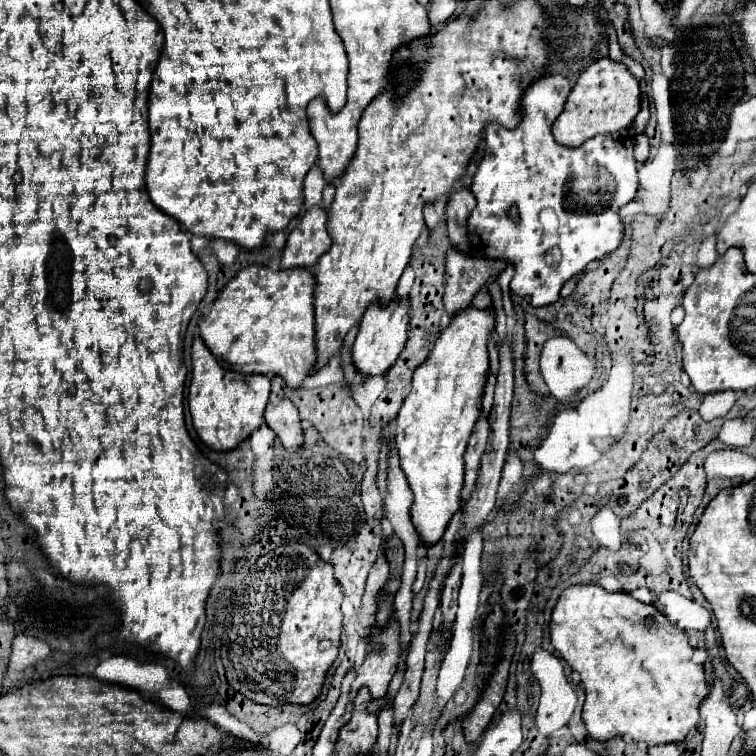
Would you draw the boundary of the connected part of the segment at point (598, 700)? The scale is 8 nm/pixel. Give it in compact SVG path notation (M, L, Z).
M571 585L567 587L551 613L549 623L551 643L567 661L567 665L581 675L585 689L583 723L589 735L597 741L623 735L643 745L677 743L699 723L699 701L709 693L705 685L705 671L693 661L693 647L685 631L669 623L669 619L653 605L641 603L627 591L609 593L601 585Z

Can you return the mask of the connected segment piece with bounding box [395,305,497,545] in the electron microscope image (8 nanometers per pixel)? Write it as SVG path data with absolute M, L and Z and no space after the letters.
M495 307L459 309L447 327L437 333L427 359L415 369L411 391L397 415L397 451L401 469L415 495L411 519L421 543L437 543L451 517L461 507L463 455L481 415L481 397L489 369L487 343L497 325Z

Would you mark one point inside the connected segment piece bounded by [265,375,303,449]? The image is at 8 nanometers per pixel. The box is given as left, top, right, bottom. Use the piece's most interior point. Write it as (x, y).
(281, 415)

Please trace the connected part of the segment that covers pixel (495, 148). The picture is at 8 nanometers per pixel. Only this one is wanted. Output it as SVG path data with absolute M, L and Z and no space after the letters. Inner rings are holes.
M547 73L535 81L535 85L523 93L523 121L513 131L487 125L485 157L473 177L477 207L467 219L471 249L481 249L491 259L505 259L509 251L511 259L507 261L515 267L511 291L519 297L529 295L535 307L557 301L565 281L585 271L591 261L619 247L623 223L617 213L621 205L635 197L639 185L633 137L627 129L593 137L579 149L555 143L551 125L569 91L569 79L563 75ZM513 203L519 209L519 225L505 235L505 211ZM543 207L553 207L561 221L555 235L545 235L541 231L537 215Z

